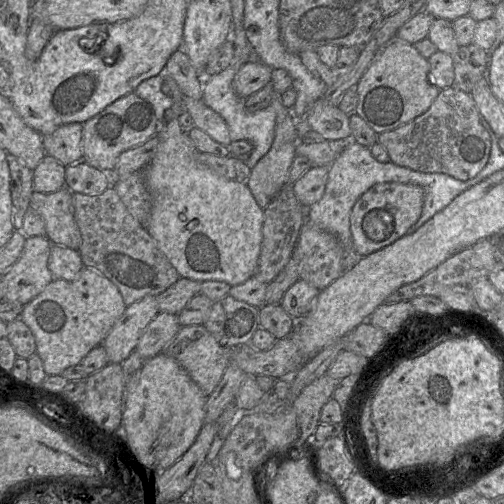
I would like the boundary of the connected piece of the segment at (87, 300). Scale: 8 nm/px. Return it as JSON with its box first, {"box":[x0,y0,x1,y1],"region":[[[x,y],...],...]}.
{"box":[20,267,126,376],"region":[[[84,267],[74,280],[54,279],[38,296],[23,307],[20,319],[31,329],[36,354],[41,358],[47,376],[61,375],[70,366],[79,364],[92,348],[101,345],[126,309],[117,286],[98,271]]]}

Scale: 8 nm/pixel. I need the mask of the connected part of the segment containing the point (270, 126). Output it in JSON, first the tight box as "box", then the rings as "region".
{"box":[202,46,276,169],"region":[[[235,46],[234,57],[231,64],[223,71],[212,76],[202,76],[202,101],[213,111],[222,116],[229,128],[232,141],[247,140],[252,143],[253,150],[246,164],[253,169],[259,160],[270,150],[275,137],[276,111],[272,105],[262,110],[250,112],[245,107],[245,99],[239,97],[233,88],[233,79],[239,69],[248,62],[248,58],[239,46]]]}

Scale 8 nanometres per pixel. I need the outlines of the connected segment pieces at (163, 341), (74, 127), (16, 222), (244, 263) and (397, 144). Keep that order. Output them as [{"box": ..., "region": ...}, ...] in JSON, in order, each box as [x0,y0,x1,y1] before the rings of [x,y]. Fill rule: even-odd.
[{"box":[135,312,181,360],"region":[[[159,312],[149,323],[135,350],[145,360],[149,360],[162,353],[180,328],[181,324],[177,315]]]},{"box":[42,122,83,166],"region":[[[72,122],[57,127],[51,134],[42,136],[44,149],[64,166],[83,159],[82,129],[80,122]]]},{"box":[7,153,33,230],"region":[[[7,153],[10,169],[10,192],[12,200],[12,222],[14,230],[22,230],[24,215],[30,208],[33,189],[33,170],[23,165],[12,154]]]},{"box":[143,120,264,286],"region":[[[172,120],[168,123],[161,123],[159,130],[154,135],[157,136],[158,144],[151,161],[143,169],[143,175],[145,182],[152,199],[152,207],[148,221],[146,223],[146,229],[148,233],[157,242],[158,248],[170,263],[175,267],[180,277],[189,278],[199,282],[208,280],[226,282],[231,286],[244,283],[249,278],[254,276],[258,265],[261,243],[262,243],[262,226],[264,221],[264,209],[262,209],[254,199],[248,185],[237,180],[227,179],[214,170],[210,169],[206,165],[197,160],[197,155],[200,153],[194,146],[189,134],[180,126],[176,120]]]},{"box":[378,87,491,181],"region":[[[450,87],[440,94],[423,114],[409,123],[378,135],[390,161],[424,173],[443,173],[461,181],[474,178],[486,165],[491,138],[481,123],[481,114],[472,94]]]}]

